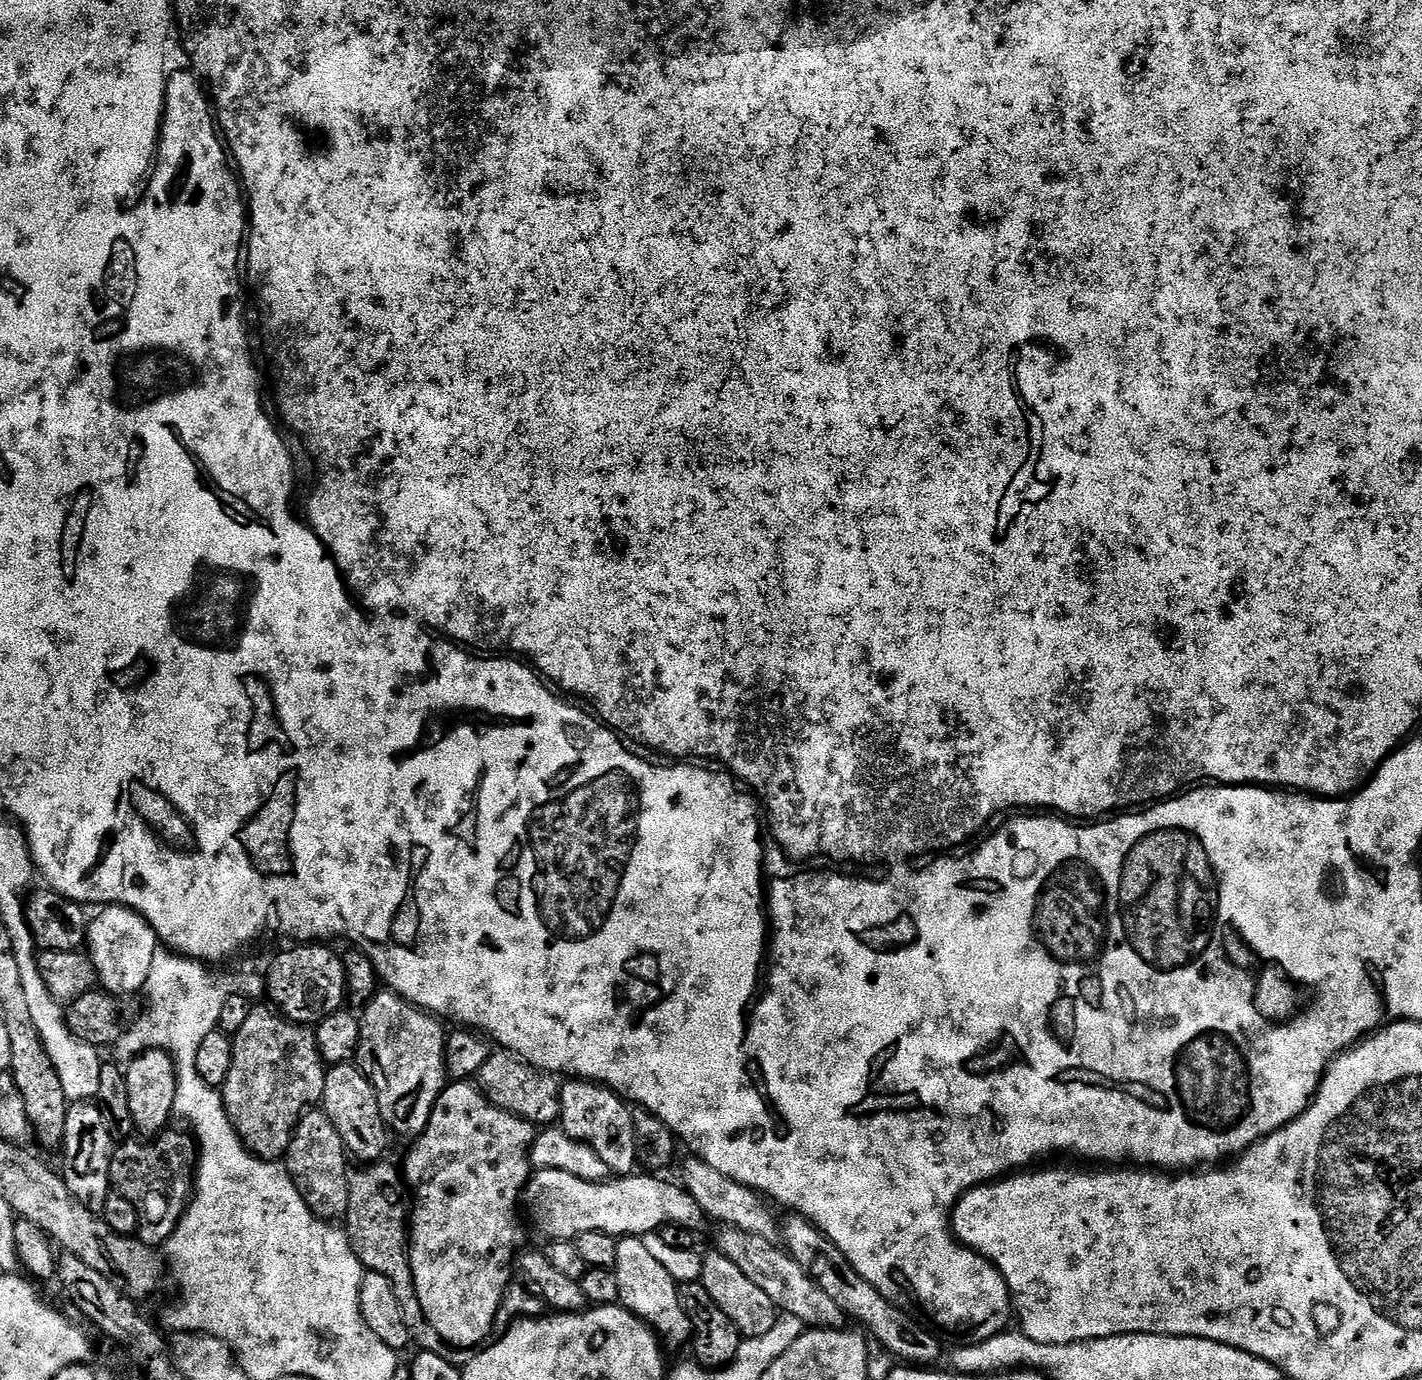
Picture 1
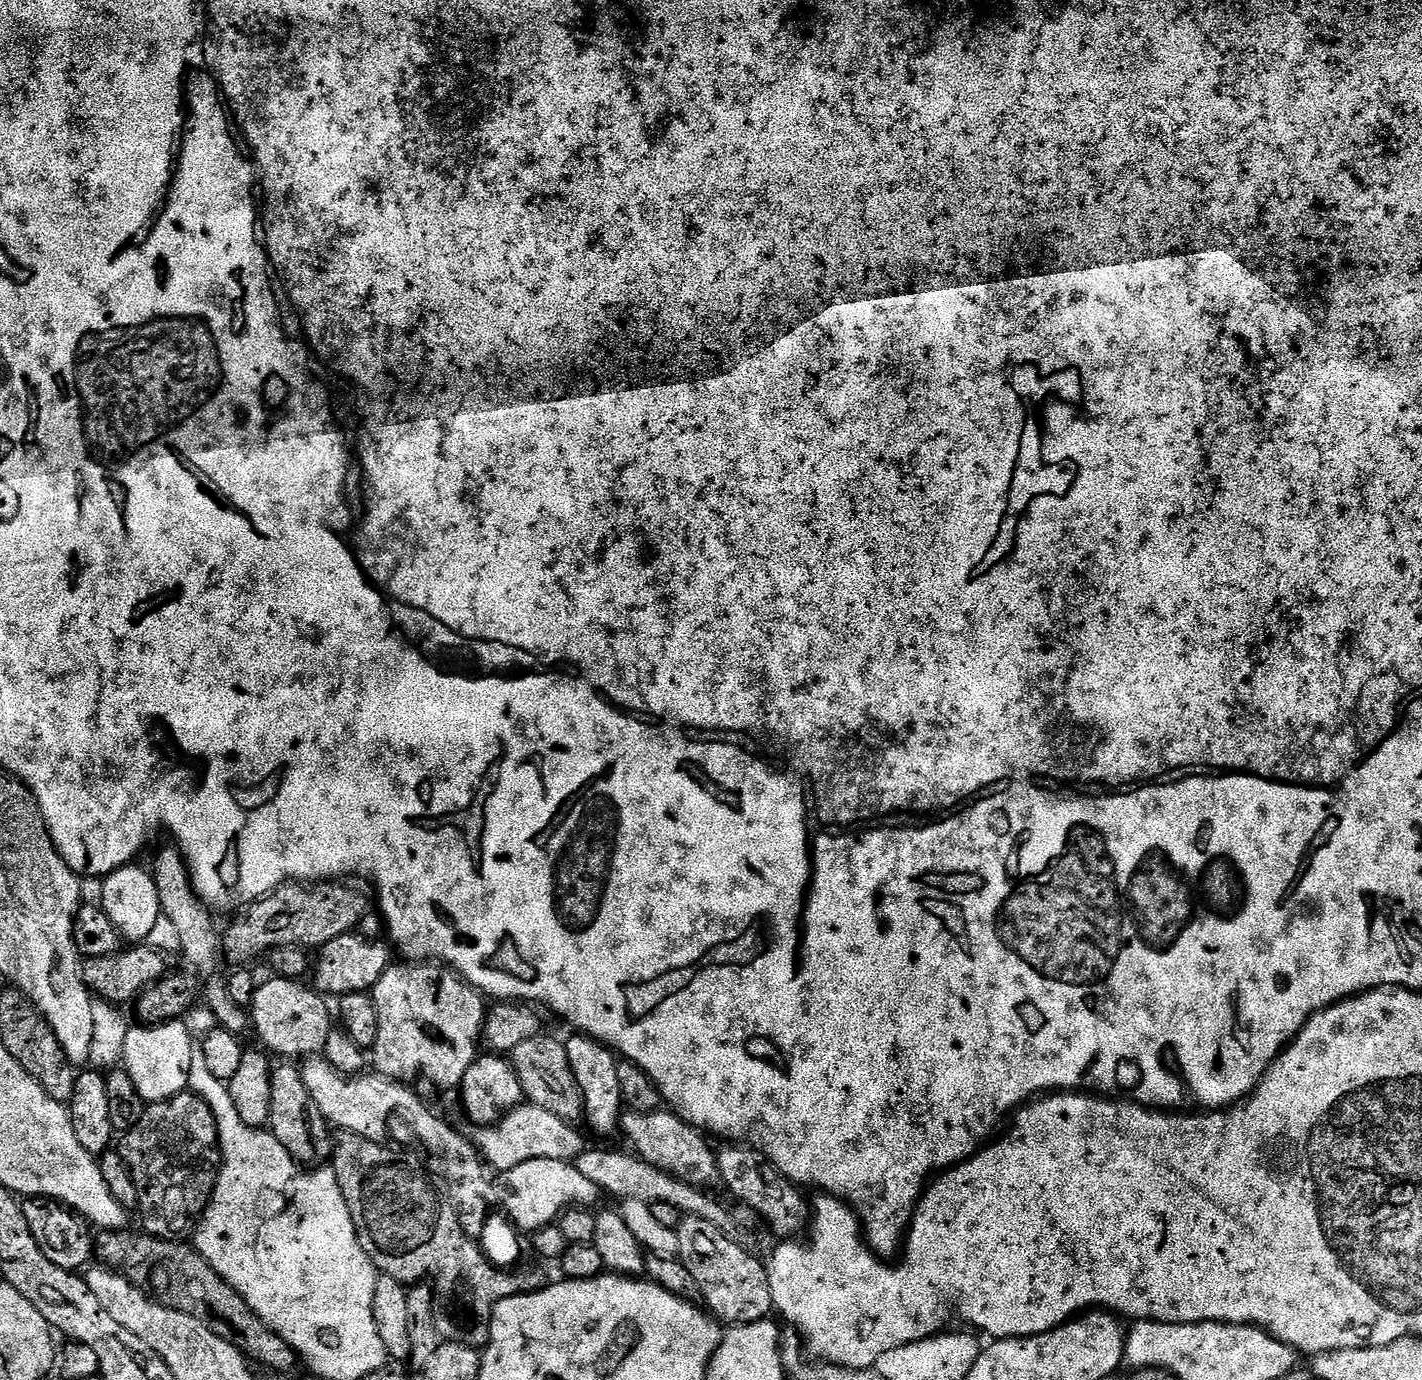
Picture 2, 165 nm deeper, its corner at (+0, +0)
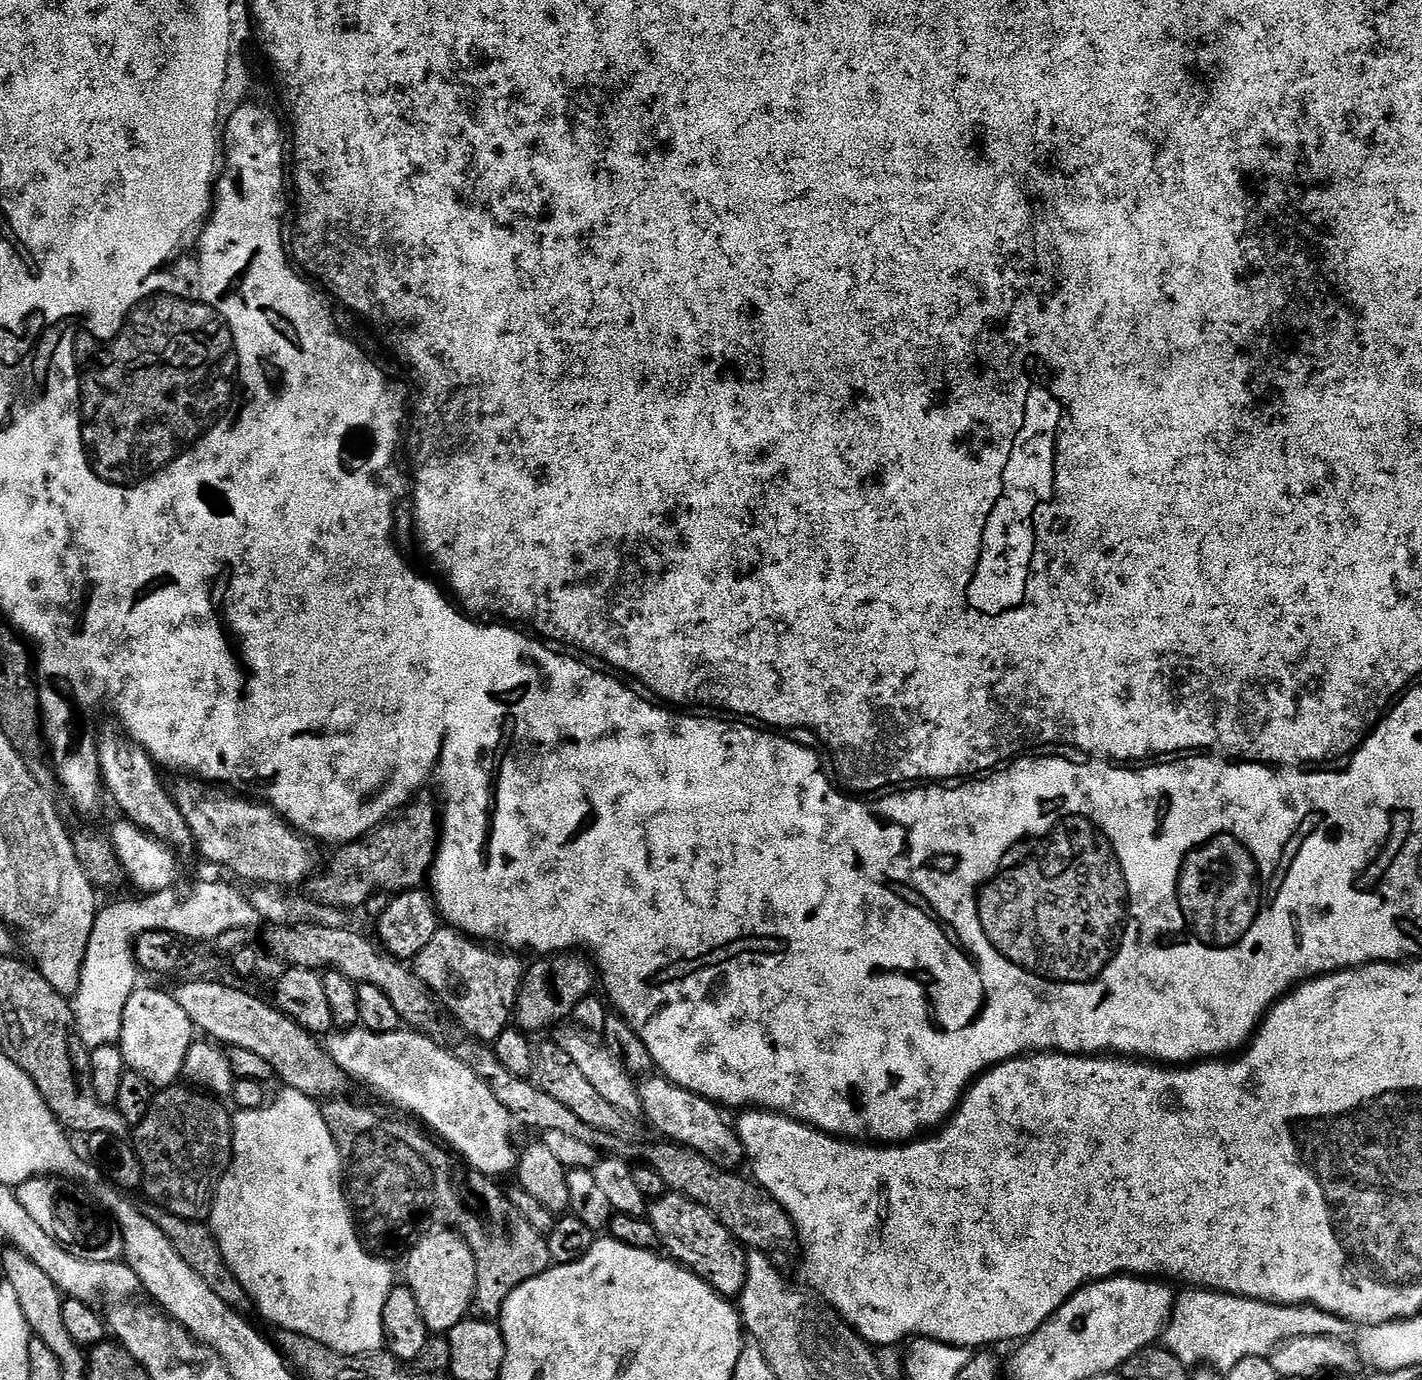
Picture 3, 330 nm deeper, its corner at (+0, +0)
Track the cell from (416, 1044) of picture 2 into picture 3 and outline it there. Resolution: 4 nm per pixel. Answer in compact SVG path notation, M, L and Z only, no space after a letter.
M442 926L436 931L434 938L430 938L426 950L416 956L414 971L416 977L442 1005L443 1011L451 1019L452 1016L456 1019L456 1024L464 1031L465 1037L477 1042L495 1042L513 1023L516 995L524 981L526 964L516 956L519 955L496 946L485 946L479 939L466 936L456 928Z

